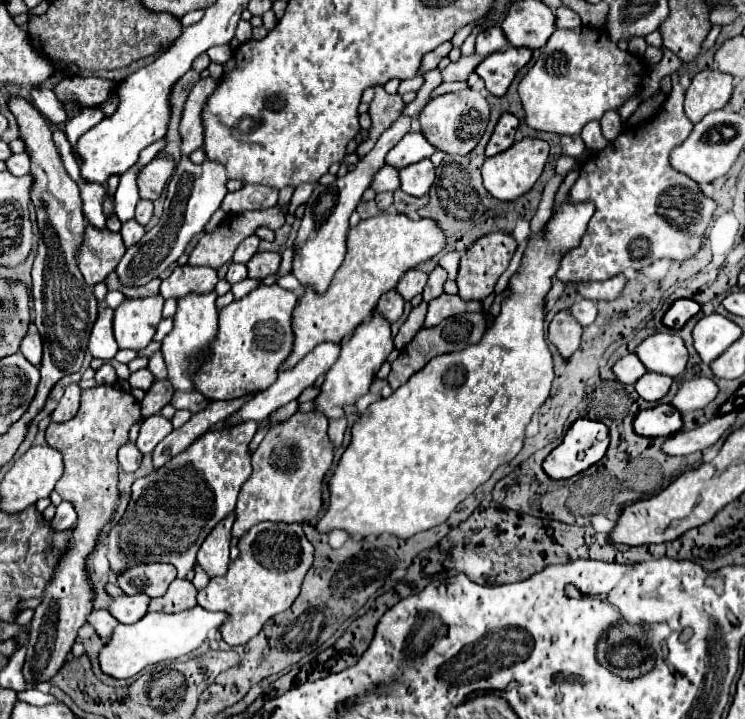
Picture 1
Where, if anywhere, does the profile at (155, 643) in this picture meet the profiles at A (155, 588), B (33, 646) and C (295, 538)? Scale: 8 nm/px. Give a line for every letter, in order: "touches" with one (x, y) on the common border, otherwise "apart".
A: apart
B: apart
C: touches (214, 611)

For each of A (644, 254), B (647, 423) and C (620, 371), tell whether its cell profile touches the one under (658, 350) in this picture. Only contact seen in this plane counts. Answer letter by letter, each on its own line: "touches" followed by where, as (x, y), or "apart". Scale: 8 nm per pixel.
A: apart
B: apart
C: touches (640, 361)

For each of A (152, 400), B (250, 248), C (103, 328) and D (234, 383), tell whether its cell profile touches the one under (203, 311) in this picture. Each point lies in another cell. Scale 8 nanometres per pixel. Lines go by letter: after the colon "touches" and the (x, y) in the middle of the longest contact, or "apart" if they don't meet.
A: touches (170, 383)
B: apart
C: apart
D: touches (206, 352)

